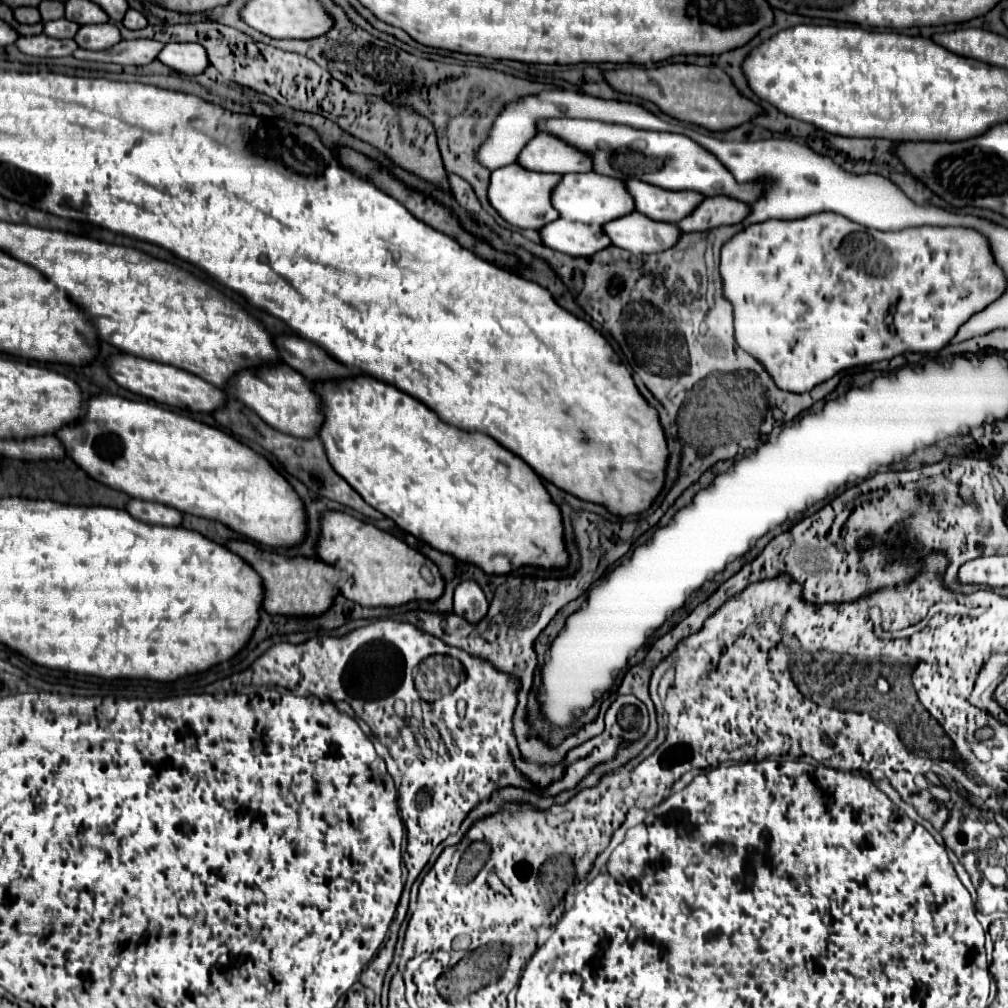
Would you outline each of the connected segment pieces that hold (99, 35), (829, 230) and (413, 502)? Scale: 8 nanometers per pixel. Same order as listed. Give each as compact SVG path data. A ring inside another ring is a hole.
M101 23L101 25L85 25L77 31L75 37L77 45L83 49L91 49L91 51L103 51L109 49L111 45L121 41L119 29L113 23Z
M815 213L815 215L809 215L809 217L803 217L803 219L791 219L791 221L765 221L765 223L757 223L757 225L747 225L747 227L745 227L745 229L743 229L743 231L741 231L741 233L737 233L737 237L733 237L733 239L731 239L731 241L729 241L729 243L727 243L727 245L725 245L725 249L723 249L723 251L721 251L721 267L719 267L719 271L721 271L721 277L723 277L723 293L725 293L725 297L727 297L727 299L729 299L729 301L731 301L731 303L733 303L733 315L735 315L735 339L737 339L737 343L739 343L739 345L741 345L741 347L743 347L743 349L747 349L747 351L749 351L749 353L751 353L751 355L755 355L755 357L757 357L757 359L759 359L759 361L761 361L761 363L763 363L763 365L765 365L765 367L767 367L767 371L769 371L769 373L771 373L771 377L773 377L773 381L777 381L777 387L781 387L781 389L785 389L785 391L791 391L791 393L805 393L805 391L811 391L811 389L813 389L813 387L815 387L815 385L819 385L819 383L823 383L823 381L827 381L827 379L831 379L831 377L833 377L833 375L835 375L835 373L839 373L839 371L843 371L843 369L849 369L849 367L857 367L857 365L869 365L869 361L873 361L873 363L877 363L877 361L883 361L883 359L893 359L893 357L895 357L895 355L903 355L903 353L907 353L907 351L923 351L923 353L929 353L929 351L939 351L939 349L941 349L941 347L945 347L945 345L947 345L947 343L949 343L949 341L951 341L951 339L953 339L953 337L955 337L955 333L957 333L957 329L959 329L959 327L961 327L961 325L963 325L963 323L965 323L965 321L967 321L967 319L969 319L969 317L971 317L971 315L975 315L975 313L979 313L979 311L983 311L983 309L985 309L985 305L991 305L991 303L993 303L993 301L997 301L997 299L999 299L999 297L1001 297L1001 295L1003 295L1003 293L1005 293L1005 285L1007 285L1007 279L1005 279L1005 275L1003 275L1003 271L1001 271L1001 267L999 267L999 265L997 265L997 263L995 263L995 259L993 259L993 251L991 251L991 245L989 245L989 239L987 239L987 237L985 237L985 235L983 235L983 233L979 233L979 231L975 231L975 229L965 229L965 227L915 227L915 229L903 229L903 231L895 231L895 233L883 233L883 231L877 231L877 233L871 233L871 229L867 229L867 227L865 227L865 249L861 249L861 253L857 253L857 261L853 261L853 267L847 267L847 263L845 263L845 261L843 261L843 259L841 259L841 253L839 253L839 245L841 245L841 241L843 241L843 237L845 237L845 235L849 235L849 233L853 233L853 221L849 221L849 219L845 219L845 217L843 217L843 215L837 215L837 213ZM869 233L871 233L871 235L873 235L873 237L875 237L875 239L877 239L877 241L873 241L873 249L869 249Z
M367 375L349 379L349 381L333 379L333 381L325 381L325 383L315 383L315 389L317 389L317 393L323 399L325 423L323 423L321 431L319 431L319 439L323 441L323 445L327 449L329 463L333 465L333 469L337 469L337 473L341 473L341 477L357 493L361 493L361 497L371 507L375 507L377 511L381 511L385 517L393 519L403 531L407 531L413 537L429 543L433 549L441 551L441 553L449 553L449 555L453 555L459 561L477 565L487 575L507 575L511 571L517 571L523 565L541 567L541 569L565 569L569 565L569 557L567 557L567 549L565 549L565 539L563 539L563 517L561 517L561 511L559 511L557 503L551 499L551 495L547 493L547 489L543 487L541 479L535 475L535 471L523 459L519 459L515 453L507 451L505 447L501 447L497 441L493 441L485 433L463 431L463 429L457 429L453 425L443 423L437 417L435 411L431 411L427 405L423 405L415 397L399 391L393 385L387 385L387 383L377 381L373 377L367 377Z

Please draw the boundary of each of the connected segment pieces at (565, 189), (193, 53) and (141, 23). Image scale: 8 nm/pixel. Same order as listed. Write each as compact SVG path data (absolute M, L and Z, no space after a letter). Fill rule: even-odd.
M589 171L589 173L577 173L577 175L575 173L563 175L559 187L553 191L553 207L561 213L563 219L591 223L591 225L605 225L617 217L633 213L635 201L627 191L625 181Z
M167 43L159 61L183 75L199 75L209 67L207 51L199 43Z
M129 9L127 15L125 15L125 19L123 19L123 25L127 29L143 29L143 27L147 27L147 19L139 11Z

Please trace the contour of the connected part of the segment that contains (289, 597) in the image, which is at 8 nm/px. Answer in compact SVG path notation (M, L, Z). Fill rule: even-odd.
M231 541L227 547L243 557L261 577L265 583L265 601L263 609L271 615L307 615L307 617L319 617L327 613L333 607L333 601L339 593L339 577L337 571L317 559L305 559L305 557L283 557L275 551L261 549L249 541Z

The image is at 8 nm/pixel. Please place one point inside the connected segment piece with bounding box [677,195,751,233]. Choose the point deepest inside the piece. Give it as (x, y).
(715, 211)

